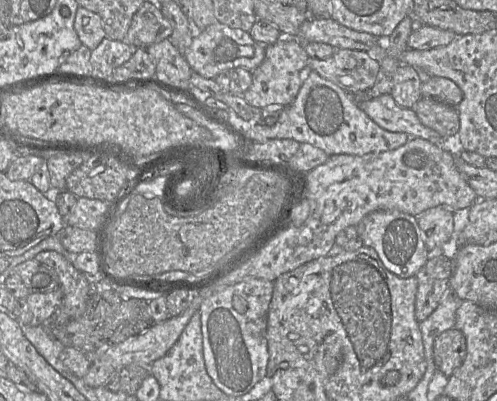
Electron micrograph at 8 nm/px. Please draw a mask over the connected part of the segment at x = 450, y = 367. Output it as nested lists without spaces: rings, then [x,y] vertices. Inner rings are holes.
[[[453,327],[442,332],[434,341],[433,357],[436,368],[450,377],[463,363],[466,356],[466,338]]]

